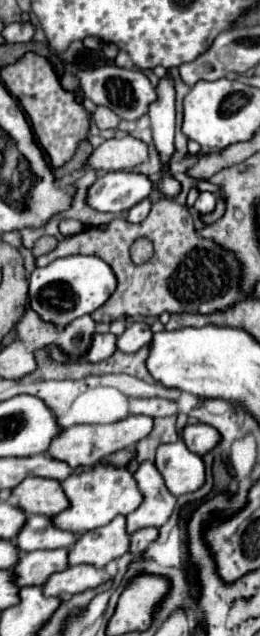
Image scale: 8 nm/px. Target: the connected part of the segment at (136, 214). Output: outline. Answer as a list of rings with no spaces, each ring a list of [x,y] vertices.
[[[143,199],[141,203],[133,205],[133,207],[131,207],[131,209],[125,213],[125,219],[127,219],[129,223],[141,223],[141,221],[147,217],[149,207],[151,207],[151,203],[149,203],[147,199]]]

